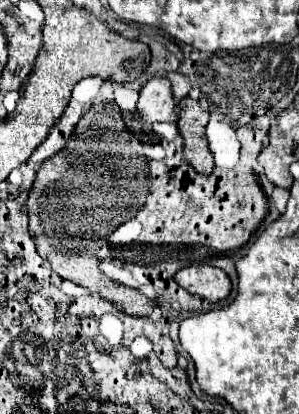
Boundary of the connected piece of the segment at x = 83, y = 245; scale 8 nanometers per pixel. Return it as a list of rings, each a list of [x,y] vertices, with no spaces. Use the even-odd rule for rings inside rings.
[[[105,101],[101,105],[93,105],[77,123],[73,135],[69,137],[67,145],[43,161],[33,189],[29,193],[29,233],[37,245],[37,253],[51,263],[53,271],[57,271],[63,279],[69,279],[89,291],[101,293],[107,301],[113,301],[123,307],[129,315],[149,315],[157,307],[157,299],[151,299],[143,295],[139,289],[127,287],[123,283],[117,283],[109,279],[101,269],[101,261],[97,257],[97,251],[107,245],[109,235],[129,221],[141,207],[143,197],[149,193],[149,167],[145,159],[145,145],[149,145],[149,139],[157,139],[157,133],[151,131],[151,123],[145,123],[137,111],[127,111],[117,105],[117,101]],[[67,273],[73,273],[75,277],[67,277]]]

